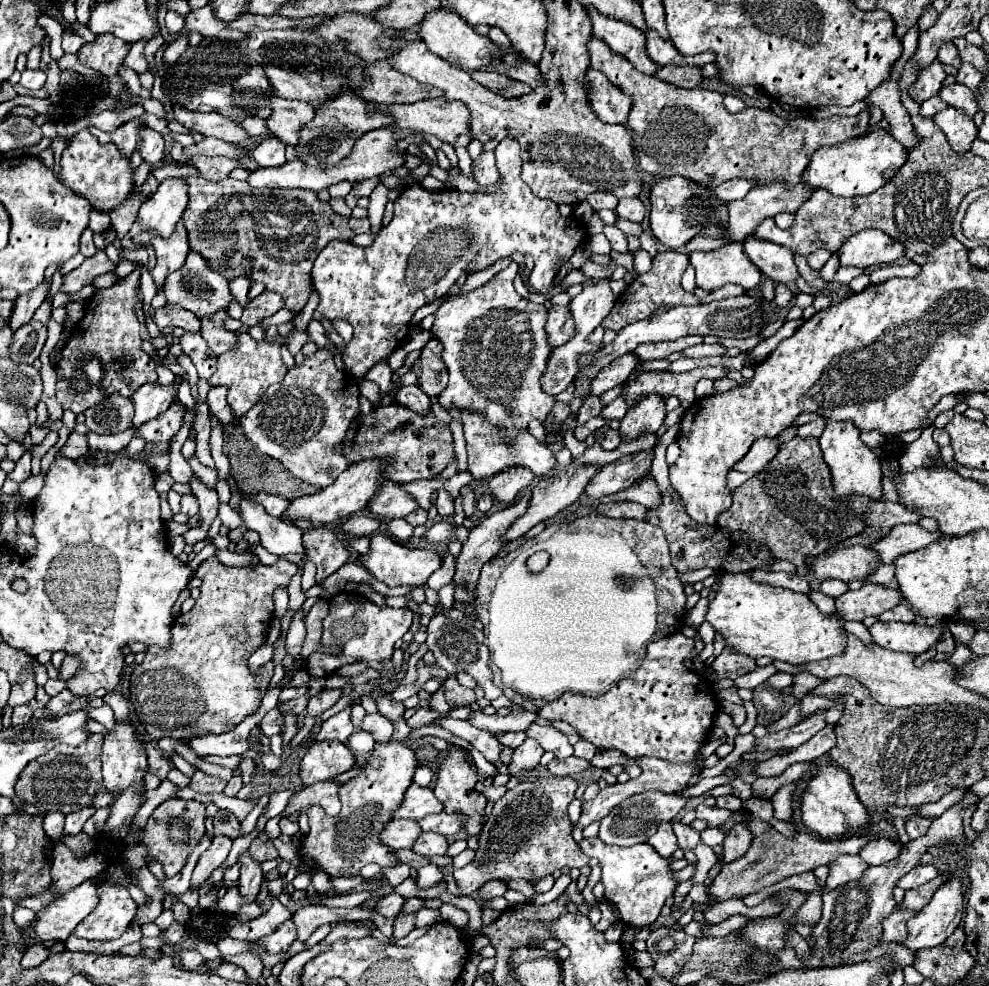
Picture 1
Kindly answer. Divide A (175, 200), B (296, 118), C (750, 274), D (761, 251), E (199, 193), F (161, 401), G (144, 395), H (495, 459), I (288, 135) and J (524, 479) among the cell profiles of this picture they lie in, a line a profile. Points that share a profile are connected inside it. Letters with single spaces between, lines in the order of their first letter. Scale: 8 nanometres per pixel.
A
B I
C
D
E
F G
H
J

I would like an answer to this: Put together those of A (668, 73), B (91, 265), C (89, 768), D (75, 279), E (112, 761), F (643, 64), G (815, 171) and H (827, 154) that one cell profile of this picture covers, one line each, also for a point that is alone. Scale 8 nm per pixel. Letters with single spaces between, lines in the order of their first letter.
A
B D
C
E
F
G H

